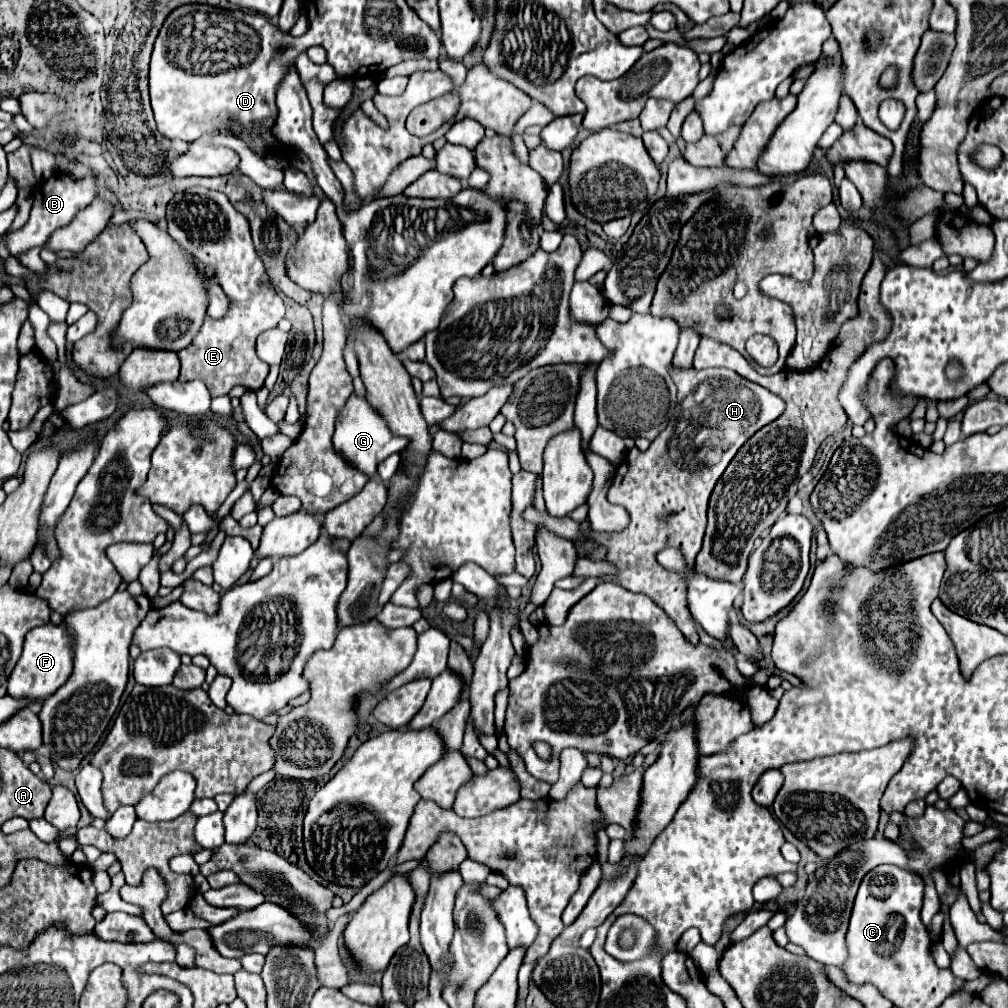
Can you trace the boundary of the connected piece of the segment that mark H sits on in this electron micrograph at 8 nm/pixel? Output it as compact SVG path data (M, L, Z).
M670 365L668 371L678 387L678 403L672 407L666 429L658 433L646 451L632 447L626 453L628 467L616 469L608 489L608 501L624 507L630 523L618 533L590 531L590 535L608 547L606 561L612 561L618 569L614 579L604 577L604 581L616 581L628 591L648 595L676 621L692 643L698 643L698 633L690 621L684 597L684 581L676 573L668 573L654 555L664 545L680 545L688 565L694 565L694 557L702 547L708 499L716 481L736 451L758 429L784 413L784 399L726 367L696 371L694 367L676 369Z

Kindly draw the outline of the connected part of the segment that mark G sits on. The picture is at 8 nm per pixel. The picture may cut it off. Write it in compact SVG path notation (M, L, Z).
M352 393L346 401L346 405L338 411L336 417L336 431L332 437L334 449L336 453L340 453L350 465L354 465L356 469L360 469L362 473L374 477L376 475L376 465L386 459L392 453L400 453L406 445L408 445L408 437L398 437L390 431L388 423L382 419L382 415L368 405L366 395L358 397L356 393Z

